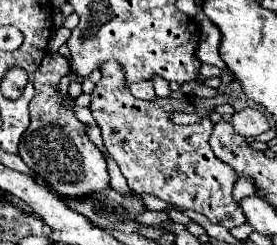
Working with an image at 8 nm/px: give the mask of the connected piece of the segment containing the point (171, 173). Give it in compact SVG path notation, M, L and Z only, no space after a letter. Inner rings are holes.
M107 61L99 71L101 81L91 93L93 99L89 109L101 129L103 145L121 167L129 189L133 193L155 195L181 209L203 213L211 223L223 225L227 229L243 225L247 219L231 197L237 175L227 163L221 163L209 147L209 135L215 127L209 115L219 105L229 103L229 95L219 93L217 97L205 99L183 95L181 99L157 97L153 101L139 101L131 95L123 67L119 67L119 63ZM175 111L197 113L203 119L193 125L175 125L171 121L171 113Z

